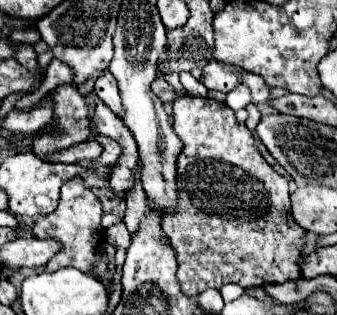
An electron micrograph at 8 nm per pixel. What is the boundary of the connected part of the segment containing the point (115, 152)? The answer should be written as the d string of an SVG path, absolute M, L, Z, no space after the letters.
M96 136L96 140L104 146L104 152L100 158L92 160L92 162L76 162L78 166L82 168L88 168L88 170L98 170L98 168L114 168L114 164L118 164L118 158L122 156L122 150L120 150L120 144L106 138L106 136Z

